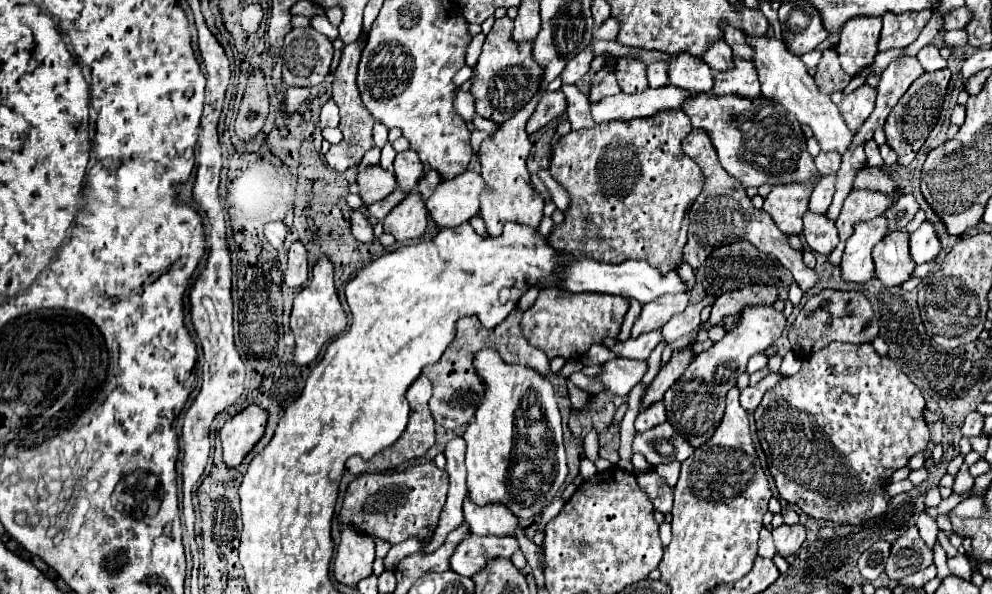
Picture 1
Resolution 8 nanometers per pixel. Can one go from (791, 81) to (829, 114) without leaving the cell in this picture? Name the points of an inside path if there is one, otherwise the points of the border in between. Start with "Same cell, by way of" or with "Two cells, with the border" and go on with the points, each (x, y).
Same cell, by way of (814, 99)

